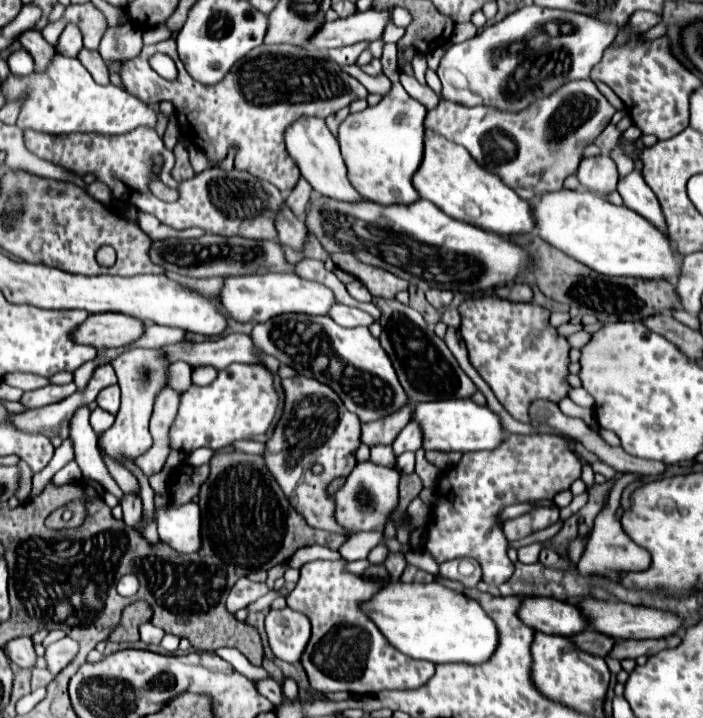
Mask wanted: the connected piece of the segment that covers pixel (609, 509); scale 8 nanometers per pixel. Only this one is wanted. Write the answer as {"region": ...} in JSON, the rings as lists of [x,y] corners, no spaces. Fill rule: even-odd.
{"region":[[[626,474],[622,476],[616,486],[612,488],[610,496],[608,496],[608,504],[606,508],[602,508],[602,512],[596,516],[594,520],[594,526],[592,526],[592,532],[586,540],[586,546],[584,546],[584,552],[580,556],[580,562],[578,562],[578,570],[582,574],[602,574],[602,576],[610,576],[614,580],[618,580],[618,570],[644,570],[650,566],[650,554],[648,550],[640,548],[624,530],[622,530],[622,524],[616,516],[616,510],[618,510],[618,500],[620,500],[620,492],[626,484],[634,482],[638,476],[636,474]]]}

